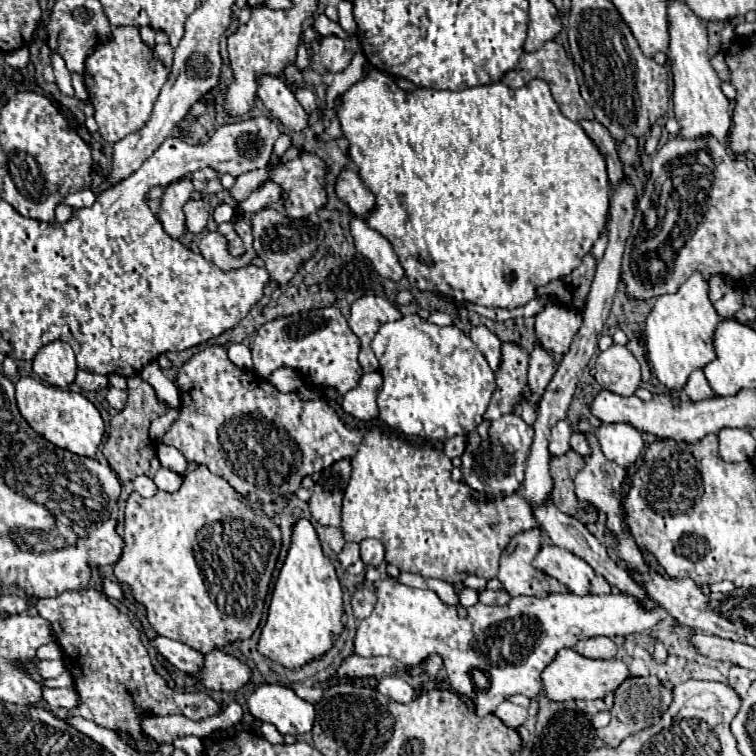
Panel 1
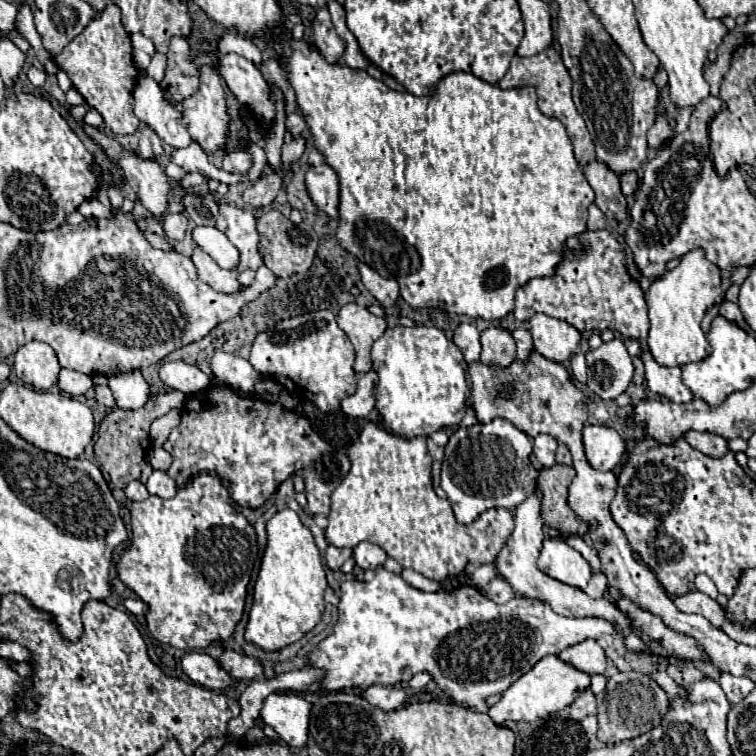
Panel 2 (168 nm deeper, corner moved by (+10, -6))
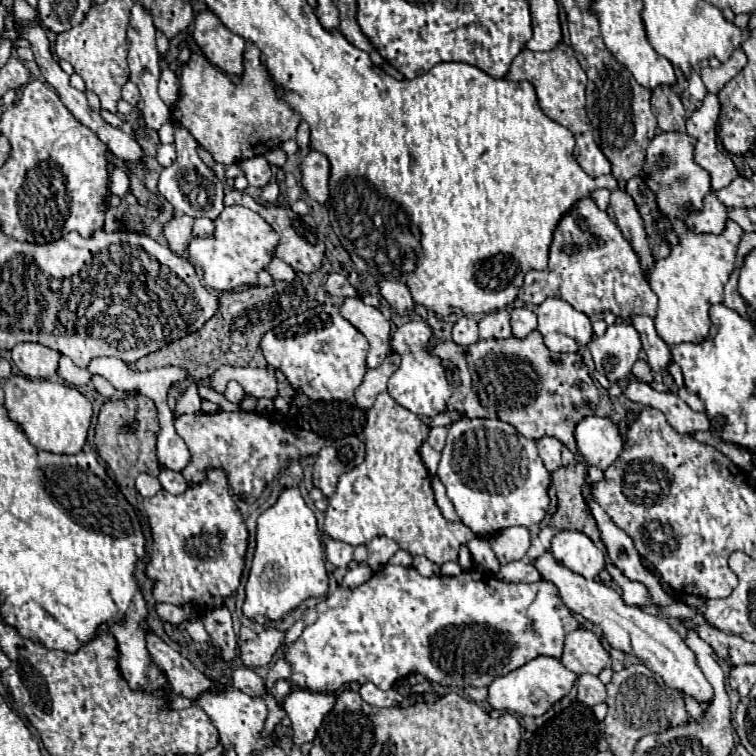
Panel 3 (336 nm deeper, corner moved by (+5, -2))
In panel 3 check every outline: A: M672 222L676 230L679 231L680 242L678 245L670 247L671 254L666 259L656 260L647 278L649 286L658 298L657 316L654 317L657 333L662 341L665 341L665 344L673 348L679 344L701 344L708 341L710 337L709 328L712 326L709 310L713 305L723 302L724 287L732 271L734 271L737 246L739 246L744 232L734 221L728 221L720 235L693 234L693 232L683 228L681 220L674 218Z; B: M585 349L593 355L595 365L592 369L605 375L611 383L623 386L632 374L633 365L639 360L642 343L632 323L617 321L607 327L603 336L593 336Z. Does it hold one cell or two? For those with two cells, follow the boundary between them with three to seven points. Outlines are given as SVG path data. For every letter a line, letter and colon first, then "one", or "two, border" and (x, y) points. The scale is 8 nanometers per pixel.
A: one
B: one

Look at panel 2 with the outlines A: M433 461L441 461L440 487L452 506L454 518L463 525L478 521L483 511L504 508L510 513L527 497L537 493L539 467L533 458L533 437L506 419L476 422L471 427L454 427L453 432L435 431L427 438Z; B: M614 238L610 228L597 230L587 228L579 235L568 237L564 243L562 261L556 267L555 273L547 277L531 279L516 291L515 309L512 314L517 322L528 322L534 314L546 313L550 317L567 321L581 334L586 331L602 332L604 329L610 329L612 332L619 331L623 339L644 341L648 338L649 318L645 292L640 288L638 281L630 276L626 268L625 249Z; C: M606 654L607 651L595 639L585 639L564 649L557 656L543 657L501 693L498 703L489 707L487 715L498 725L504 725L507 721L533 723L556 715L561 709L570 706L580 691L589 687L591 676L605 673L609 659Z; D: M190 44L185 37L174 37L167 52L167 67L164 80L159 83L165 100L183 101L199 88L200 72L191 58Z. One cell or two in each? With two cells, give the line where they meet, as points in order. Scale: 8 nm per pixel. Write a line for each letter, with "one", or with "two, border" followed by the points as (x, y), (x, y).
A: two, border (449, 433), (448, 440), (443, 448), (441, 461)
B: one
C: two, border (557, 656), (574, 667), (590, 676)
D: one

